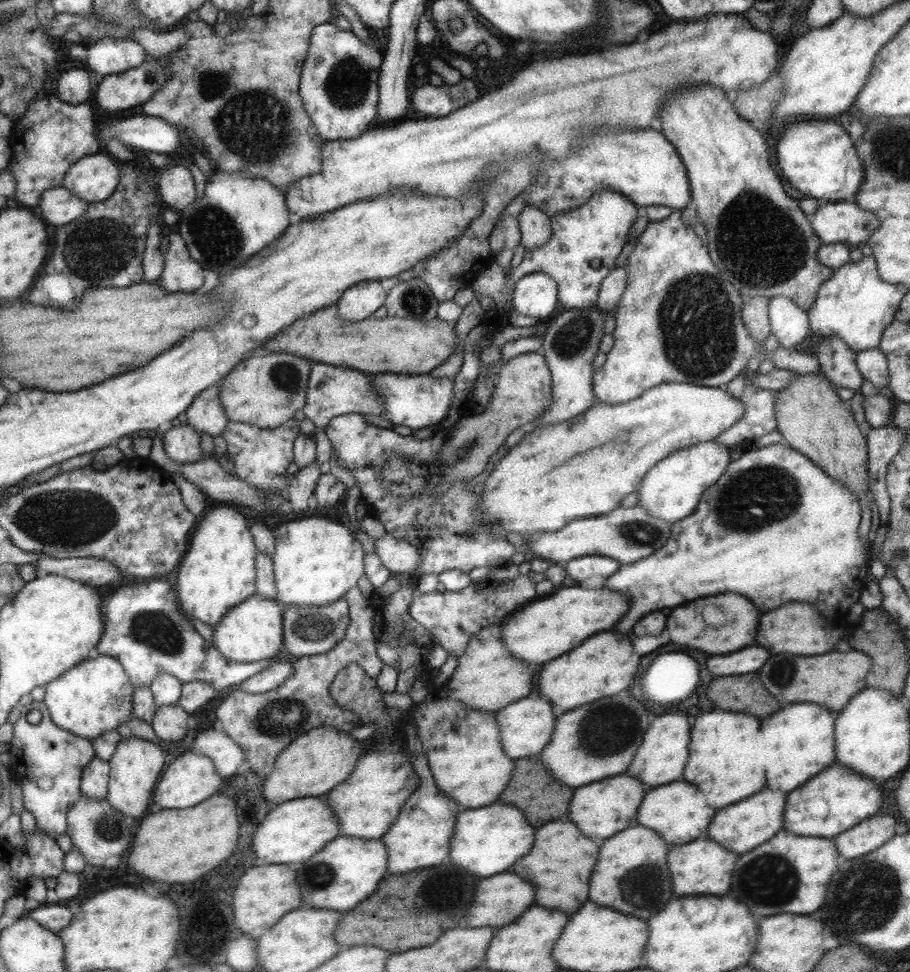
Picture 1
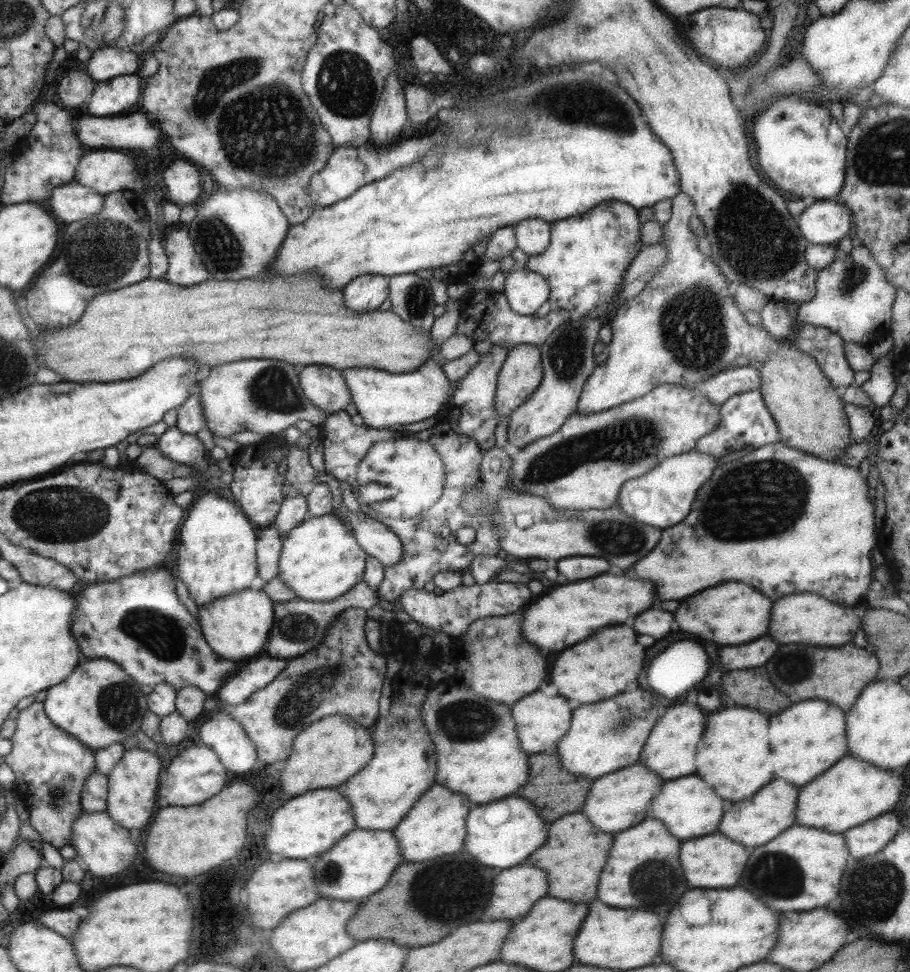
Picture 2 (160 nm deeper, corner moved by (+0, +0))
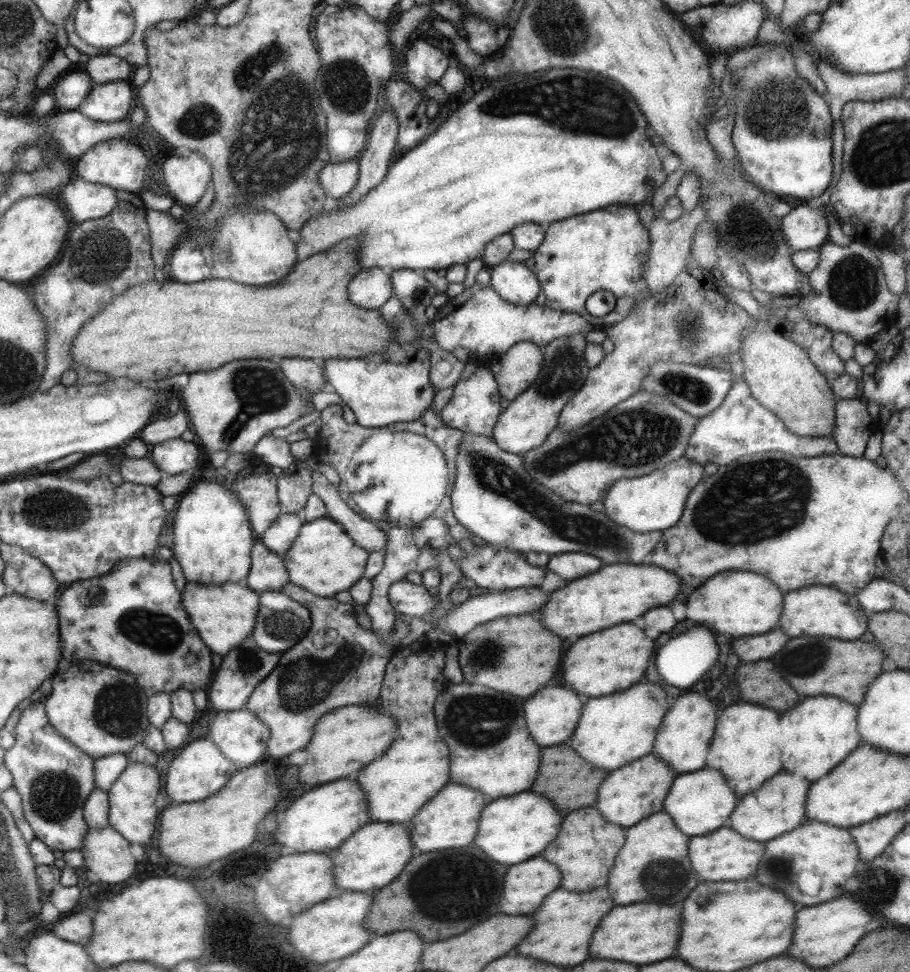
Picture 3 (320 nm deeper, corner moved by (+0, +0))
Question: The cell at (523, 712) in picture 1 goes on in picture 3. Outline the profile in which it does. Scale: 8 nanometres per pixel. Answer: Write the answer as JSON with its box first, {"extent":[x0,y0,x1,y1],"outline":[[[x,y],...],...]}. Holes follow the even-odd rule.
{"extent":[524,686,583,748],"outline":[[[547,686],[524,702],[524,719],[528,733],[541,748],[567,742],[577,726],[583,708],[579,694],[575,694],[573,690],[563,688],[563,686]]]}

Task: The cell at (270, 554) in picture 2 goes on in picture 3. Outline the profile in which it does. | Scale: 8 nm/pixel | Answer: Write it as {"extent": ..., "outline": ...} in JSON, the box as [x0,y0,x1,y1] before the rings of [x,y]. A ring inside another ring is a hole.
{"extent":[243,539,289,591],"outline":[[[255,539],[250,550],[249,574],[243,583],[247,588],[257,591],[279,591],[289,583],[287,570],[284,568],[283,555],[273,554],[264,544]]]}

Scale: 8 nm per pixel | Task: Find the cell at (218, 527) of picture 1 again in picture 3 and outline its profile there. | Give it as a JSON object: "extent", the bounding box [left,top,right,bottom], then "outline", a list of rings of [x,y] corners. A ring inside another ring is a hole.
{"extent":[171,480,256,586],"outline":[[[223,480],[197,481],[179,495],[171,532],[173,560],[179,563],[186,582],[211,583],[213,586],[219,586],[223,582],[243,583],[249,574],[250,550],[256,537],[250,527],[245,507],[227,482]]]}

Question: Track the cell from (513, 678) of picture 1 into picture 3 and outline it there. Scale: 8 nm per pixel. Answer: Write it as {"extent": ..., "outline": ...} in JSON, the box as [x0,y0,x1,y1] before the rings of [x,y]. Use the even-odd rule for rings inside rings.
{"extent":[456,611,561,698],"outline":[[[537,611],[505,615],[475,626],[468,634],[456,639],[457,660],[463,680],[481,684],[499,692],[527,698],[541,690],[559,668],[561,638],[543,630]]]}

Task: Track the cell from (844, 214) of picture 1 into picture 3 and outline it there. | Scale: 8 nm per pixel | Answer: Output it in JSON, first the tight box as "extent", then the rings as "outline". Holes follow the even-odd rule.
{"extent":[781,204,828,250],"outline":[[[805,204],[793,206],[781,217],[781,234],[787,246],[793,250],[820,247],[828,240],[828,222],[822,205]]]}

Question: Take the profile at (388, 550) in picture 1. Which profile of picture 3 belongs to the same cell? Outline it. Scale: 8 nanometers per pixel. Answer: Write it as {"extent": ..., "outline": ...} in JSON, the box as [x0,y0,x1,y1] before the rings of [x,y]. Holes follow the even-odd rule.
{"extent":[311,472,386,552],"outline":[[[319,472],[311,473],[311,492],[318,496],[325,505],[326,516],[343,527],[345,534],[355,544],[371,551],[384,552],[386,534],[379,530],[374,522],[364,515],[355,513],[339,498],[337,487],[328,482]]]}

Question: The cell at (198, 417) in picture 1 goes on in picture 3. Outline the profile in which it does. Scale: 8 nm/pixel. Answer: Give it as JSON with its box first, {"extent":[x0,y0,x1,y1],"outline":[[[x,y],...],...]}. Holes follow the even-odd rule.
{"extent":[138,407,187,446],"outline":[[[179,407],[175,414],[167,416],[165,419],[154,418],[147,423],[140,431],[138,438],[147,446],[159,444],[169,438],[177,438],[187,430],[187,415],[183,408]]]}

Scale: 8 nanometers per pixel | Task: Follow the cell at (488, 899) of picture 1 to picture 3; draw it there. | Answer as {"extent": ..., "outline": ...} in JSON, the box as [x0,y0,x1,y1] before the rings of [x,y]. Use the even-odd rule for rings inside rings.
{"extent":[499,858,559,914],"outline":[[[531,858],[515,864],[505,874],[499,912],[527,914],[539,908],[543,898],[559,886],[559,870],[543,858]]]}

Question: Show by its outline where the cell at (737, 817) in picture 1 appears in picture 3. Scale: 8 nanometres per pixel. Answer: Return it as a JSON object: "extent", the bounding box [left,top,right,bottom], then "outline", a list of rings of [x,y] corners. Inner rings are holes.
{"extent":[727,774,809,842],"outline":[[[775,774],[759,790],[738,799],[727,825],[737,834],[752,841],[767,842],[771,838],[777,838],[780,834],[793,830],[797,824],[801,824],[801,820],[805,820],[807,788],[809,782],[797,774]]]}

